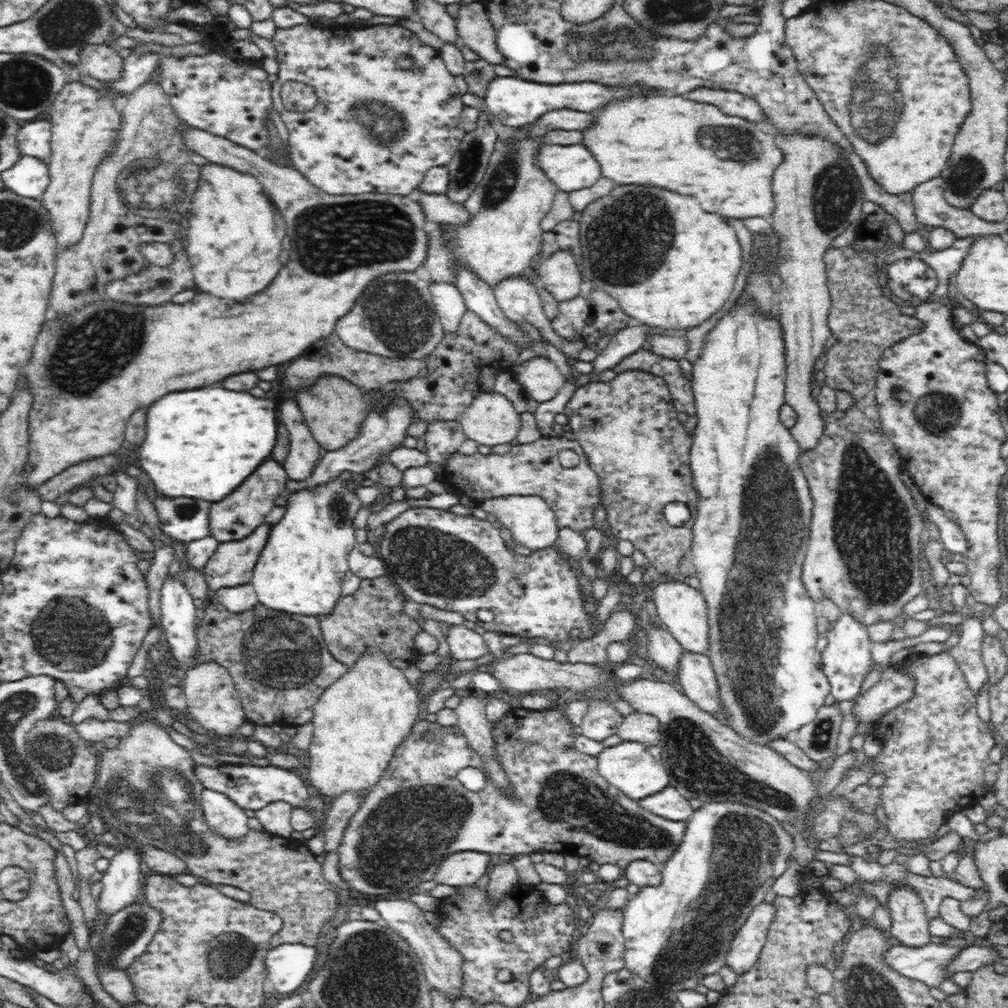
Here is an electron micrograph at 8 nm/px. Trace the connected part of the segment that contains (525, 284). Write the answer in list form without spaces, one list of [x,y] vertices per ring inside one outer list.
[[[513,276],[504,279],[493,288],[495,299],[502,312],[513,322],[529,322],[538,332],[563,352],[567,358],[578,358],[580,350],[588,346],[586,341],[569,341],[558,336],[551,320],[544,314],[536,285],[526,278]]]

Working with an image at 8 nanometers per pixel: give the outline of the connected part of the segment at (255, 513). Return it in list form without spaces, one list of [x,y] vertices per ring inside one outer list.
[[[266,460],[246,482],[226,499],[214,502],[210,508],[210,536],[218,543],[240,541],[246,539],[262,525],[264,517],[276,506],[277,499],[286,492],[289,477],[284,466],[274,460]]]

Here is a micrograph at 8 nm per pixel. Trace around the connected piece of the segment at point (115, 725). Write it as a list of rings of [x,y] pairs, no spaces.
[[[87,718],[78,724],[73,724],[77,733],[90,743],[102,746],[105,738],[109,736],[124,737],[130,732],[131,722],[117,722],[112,719],[98,720],[97,718]]]

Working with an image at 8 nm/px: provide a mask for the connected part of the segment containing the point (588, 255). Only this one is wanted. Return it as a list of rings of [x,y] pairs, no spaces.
[[[622,186],[614,188],[606,196],[590,202],[584,210],[580,211],[580,240],[582,249],[582,276],[585,280],[592,281],[600,290],[613,296],[621,306],[621,309],[632,318],[633,323],[642,323],[656,330],[687,331],[693,326],[702,324],[712,314],[716,314],[732,296],[732,290],[737,285],[738,274],[741,272],[743,258],[742,246],[736,238],[734,228],[726,222],[726,218],[710,212],[702,212],[698,200],[694,196],[678,196],[676,192],[662,190],[662,188],[650,188],[650,186]]]

